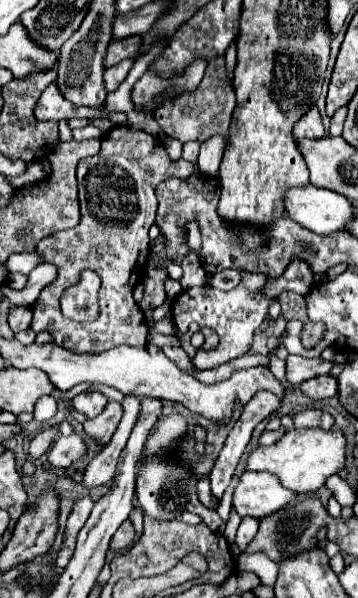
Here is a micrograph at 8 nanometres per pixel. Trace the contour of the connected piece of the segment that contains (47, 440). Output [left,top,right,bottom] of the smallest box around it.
[29,424,59,462]

